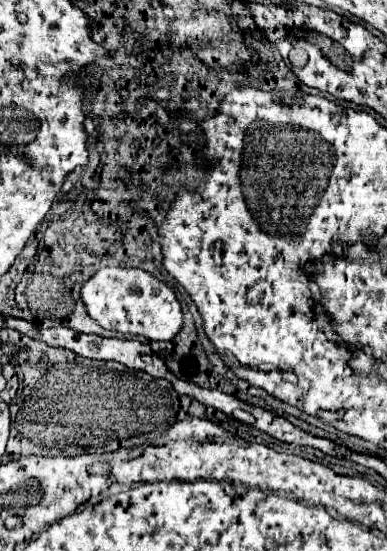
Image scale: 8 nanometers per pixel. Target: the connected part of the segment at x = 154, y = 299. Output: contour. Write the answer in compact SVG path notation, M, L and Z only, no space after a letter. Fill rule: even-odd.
M101 268L81 290L89 316L107 330L145 336L147 340L173 340L183 328L183 312L175 292L139 268Z

